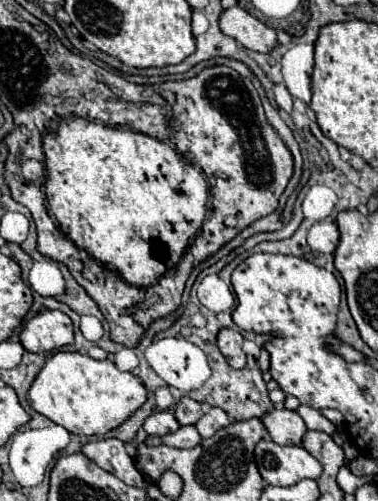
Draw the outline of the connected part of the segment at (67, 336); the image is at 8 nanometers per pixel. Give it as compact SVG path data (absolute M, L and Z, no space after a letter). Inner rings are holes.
M41 311L21 331L21 345L31 353L49 353L73 343L73 323L61 311Z

